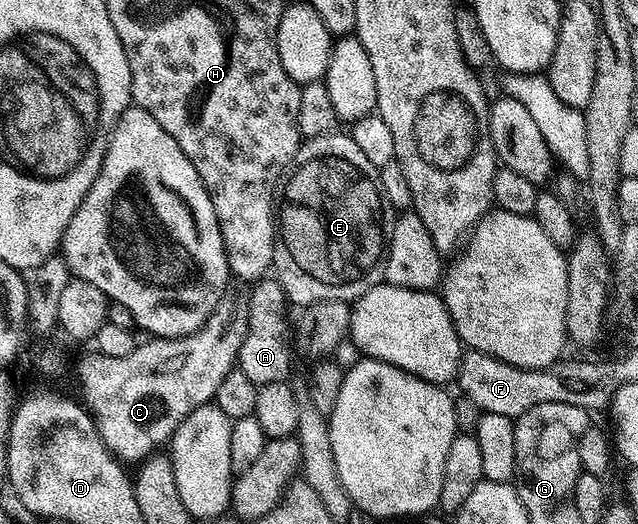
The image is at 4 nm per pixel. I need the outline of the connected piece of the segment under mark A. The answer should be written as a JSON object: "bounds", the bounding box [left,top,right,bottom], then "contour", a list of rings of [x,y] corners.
{"bounds":[237,276,293,387],"contour":[[[267,276],[262,280],[254,283],[250,287],[251,295],[249,296],[249,324],[245,332],[245,340],[241,344],[241,352],[237,369],[245,372],[245,376],[249,376],[249,380],[253,380],[255,386],[261,387],[265,384],[273,384],[274,382],[288,381],[291,374],[291,354],[293,355],[293,334],[289,329],[289,318],[287,322],[287,309],[289,303],[283,294],[278,282],[274,277]]]}

